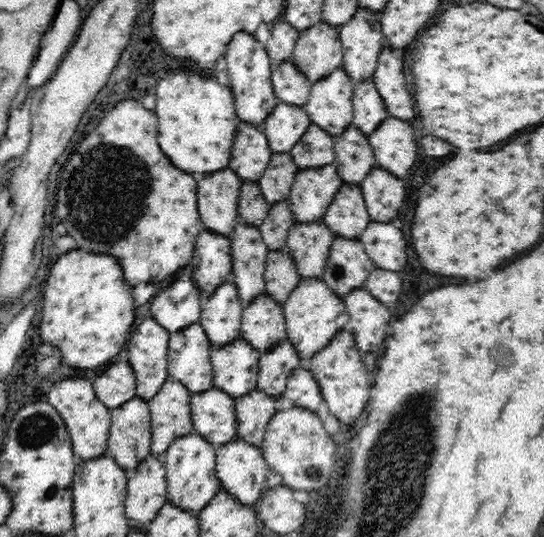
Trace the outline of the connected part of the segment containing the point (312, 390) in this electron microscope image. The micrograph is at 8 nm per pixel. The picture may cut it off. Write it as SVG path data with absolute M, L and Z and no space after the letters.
M300 366L292 371L282 395L292 400L294 405L311 411L318 410L318 406L324 402L322 389L320 389L320 385L316 382L316 377L307 366Z

